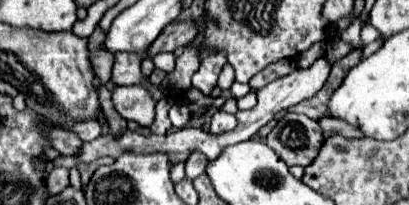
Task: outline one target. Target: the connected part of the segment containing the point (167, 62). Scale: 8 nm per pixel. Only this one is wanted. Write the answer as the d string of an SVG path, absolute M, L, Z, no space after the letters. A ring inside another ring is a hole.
M161 52L157 54L152 61L156 68L169 73L169 68L175 68L176 57L172 52Z

